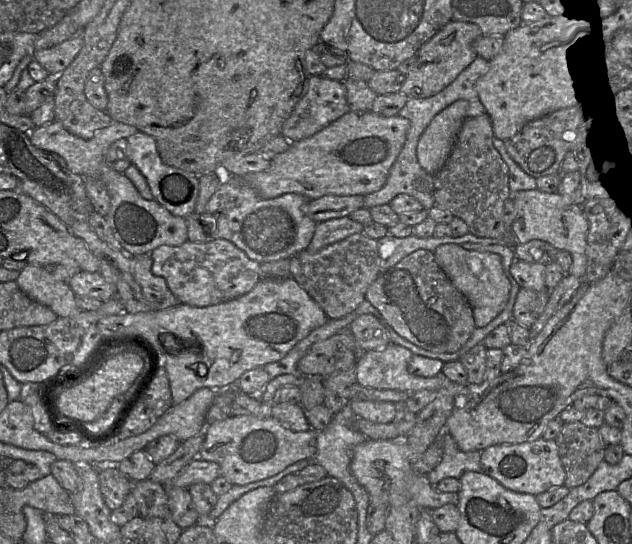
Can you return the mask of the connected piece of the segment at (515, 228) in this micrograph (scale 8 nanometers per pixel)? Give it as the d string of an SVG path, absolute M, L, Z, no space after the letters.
M538 189L519 191L514 193L512 198L516 207L516 217L511 226L513 241L516 244L525 244L532 240L543 240L558 251L568 251L572 256L568 274L583 278L586 272L586 238L589 223L582 206L574 204L559 193L546 193Z

